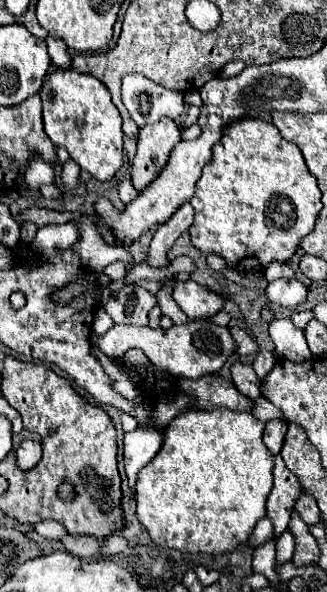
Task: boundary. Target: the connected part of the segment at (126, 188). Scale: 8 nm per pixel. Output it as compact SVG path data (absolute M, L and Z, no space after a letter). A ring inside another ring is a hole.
M124 179L124 181L118 185L118 193L120 193L120 199L122 199L124 205L132 203L132 201L138 197L138 191L134 189L134 185L132 185L130 179Z

